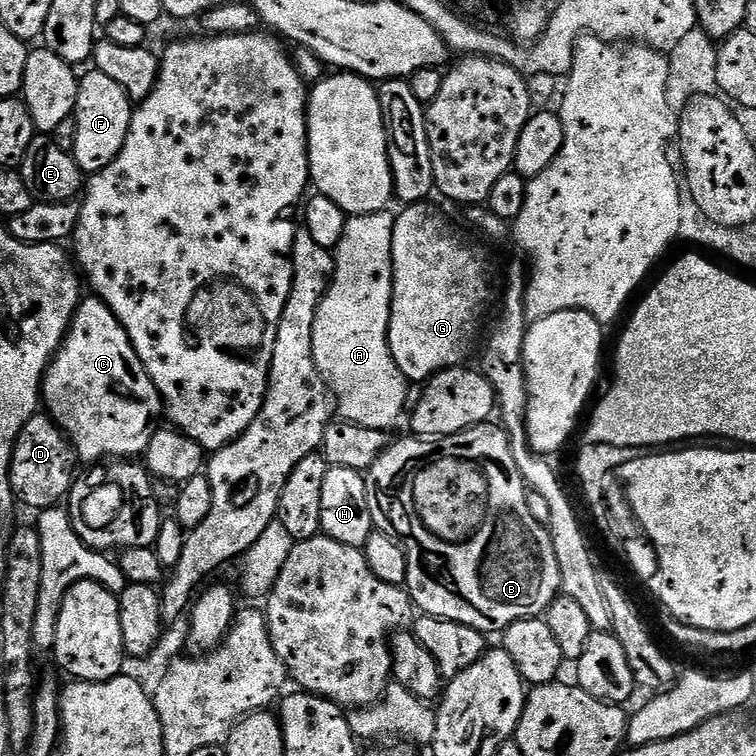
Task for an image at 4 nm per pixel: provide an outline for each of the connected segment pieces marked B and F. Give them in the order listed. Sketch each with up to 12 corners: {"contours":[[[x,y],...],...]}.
{"contours":[[[499,423],[364,473],[425,616],[500,634],[561,595]],[[89,70],[79,77],[70,151],[101,172],[130,130],[126,90]]]}

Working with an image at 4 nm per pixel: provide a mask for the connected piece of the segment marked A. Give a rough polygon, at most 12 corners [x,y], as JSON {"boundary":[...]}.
{"boundary":[[396,216],[351,217],[312,353],[349,424],[391,429]]}

